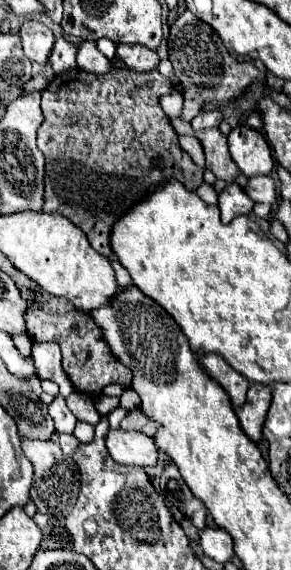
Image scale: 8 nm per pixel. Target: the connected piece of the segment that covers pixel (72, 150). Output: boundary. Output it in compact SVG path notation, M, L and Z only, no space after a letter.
M118 61L118 71L108 75L96 75L84 69L66 71L56 75L42 91L44 123L38 129L38 147L46 157L42 211L60 213L70 219L86 233L90 245L104 257L114 255L110 247L112 227L132 205L144 201L172 177L182 181L188 191L194 191L204 181L204 169L184 153L168 117L160 111L158 97L170 91L170 81L158 71L138 73L128 69L122 61Z

